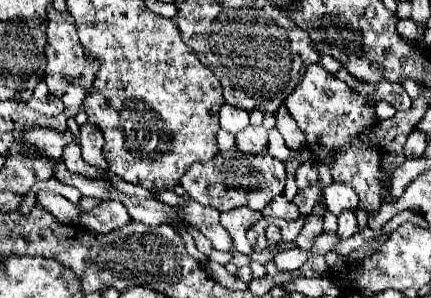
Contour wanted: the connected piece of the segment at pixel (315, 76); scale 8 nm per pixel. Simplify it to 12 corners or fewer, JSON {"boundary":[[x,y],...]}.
{"boundary":[[309,65],[285,105],[333,181],[381,207],[381,149],[369,97]]}

